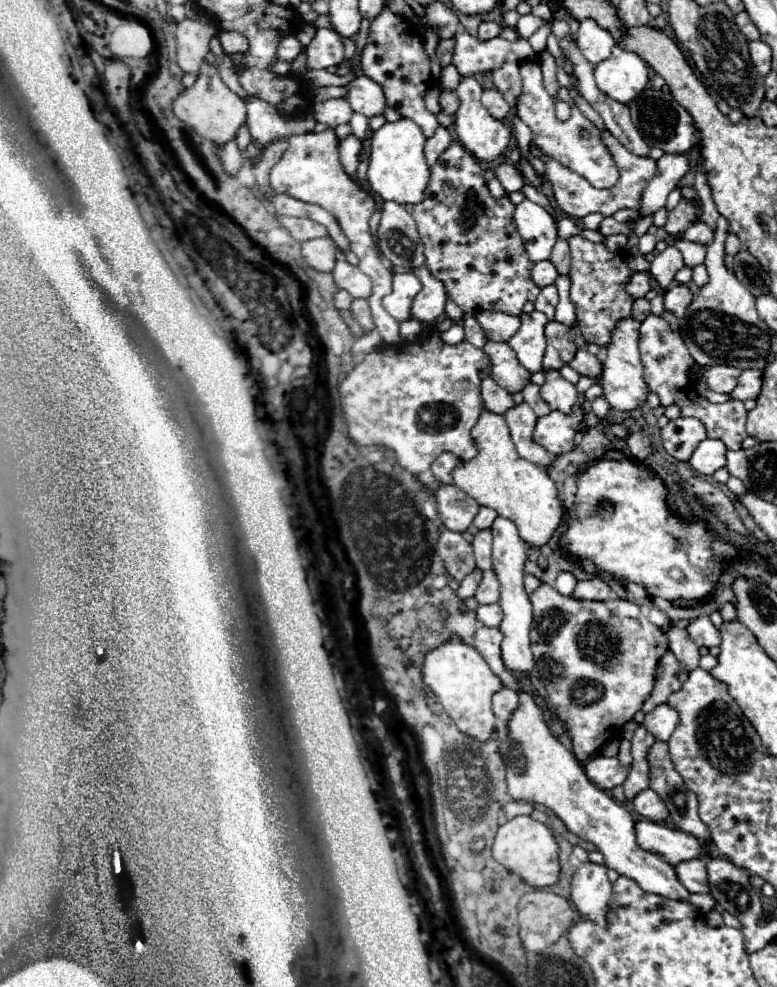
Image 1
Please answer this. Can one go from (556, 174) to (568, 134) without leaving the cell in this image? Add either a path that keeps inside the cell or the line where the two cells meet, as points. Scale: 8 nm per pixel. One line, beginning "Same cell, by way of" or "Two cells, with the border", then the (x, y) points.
Two cells, with the border (532, 147), (538, 148), (544, 155), (550, 156), (564, 167), (580, 174), (595, 188), (613, 188), (619, 181), (620, 170), (602, 141), (602, 132)

